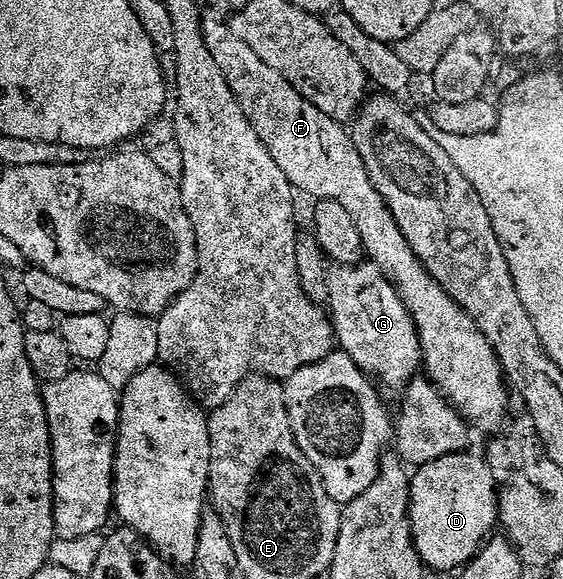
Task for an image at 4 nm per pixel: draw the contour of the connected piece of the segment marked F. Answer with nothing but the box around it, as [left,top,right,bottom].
[203,19,419,268]

